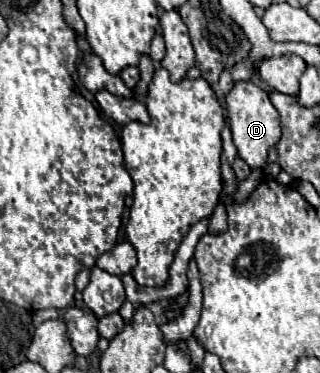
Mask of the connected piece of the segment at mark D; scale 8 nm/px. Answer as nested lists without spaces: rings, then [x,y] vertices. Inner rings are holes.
[[[255,80],[247,82],[235,82],[233,88],[225,96],[227,104],[227,116],[231,122],[231,134],[233,144],[239,152],[239,156],[251,166],[251,168],[265,168],[267,164],[267,152],[271,146],[277,144],[281,138],[281,122],[279,112],[269,100],[269,92]]]

